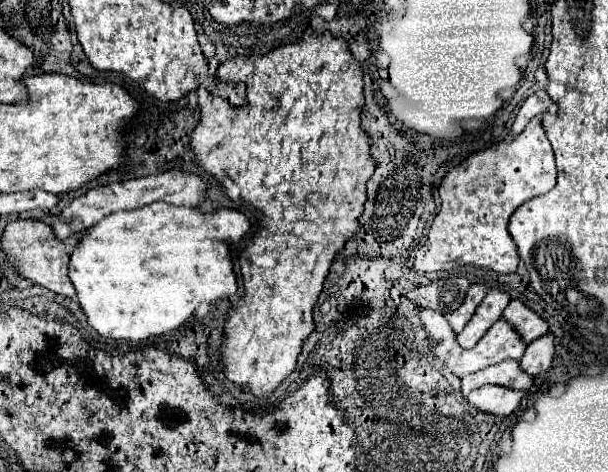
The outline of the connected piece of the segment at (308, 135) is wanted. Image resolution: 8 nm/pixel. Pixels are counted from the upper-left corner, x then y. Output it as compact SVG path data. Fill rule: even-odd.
M330 33L324 35L306 35L300 43L278 47L268 55L252 55L252 57L238 57L222 63L218 67L218 79L222 83L234 85L234 83L246 83L248 87L248 103L242 107L232 107L220 97L210 95L204 87L198 89L198 111L200 111L200 123L196 125L192 137L190 137L190 147L194 153L194 161L200 169L204 169L208 175L212 175L224 191L238 189L238 197L242 201L248 201L256 209L264 213L262 227L246 243L246 247L240 251L238 261L240 261L240 271L242 271L242 281L244 281L244 295L242 299L230 307L226 313L226 323L224 323L224 343L220 347L220 365L222 373L236 385L246 387L254 397L266 399L270 393L276 391L276 387L296 369L298 355L302 353L302 343L304 339L314 331L314 321L312 321L312 309L318 301L318 295L322 293L324 279L328 275L328 269L334 261L334 255L346 245L346 241L360 231L358 217L364 213L364 203L366 203L366 181L374 173L374 159L370 157L370 137L362 131L360 127L360 111L364 107L364 95L362 95L362 69L360 63L350 55L348 43L340 37L332 37Z

